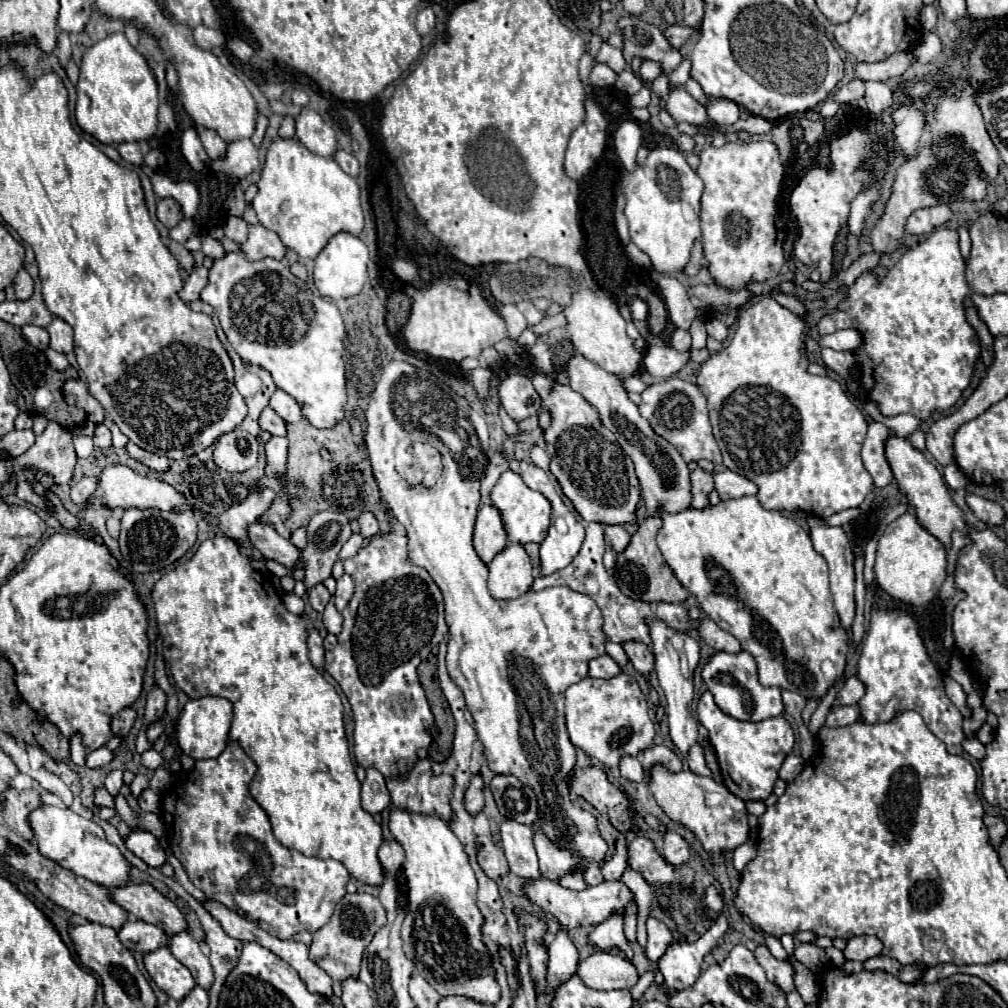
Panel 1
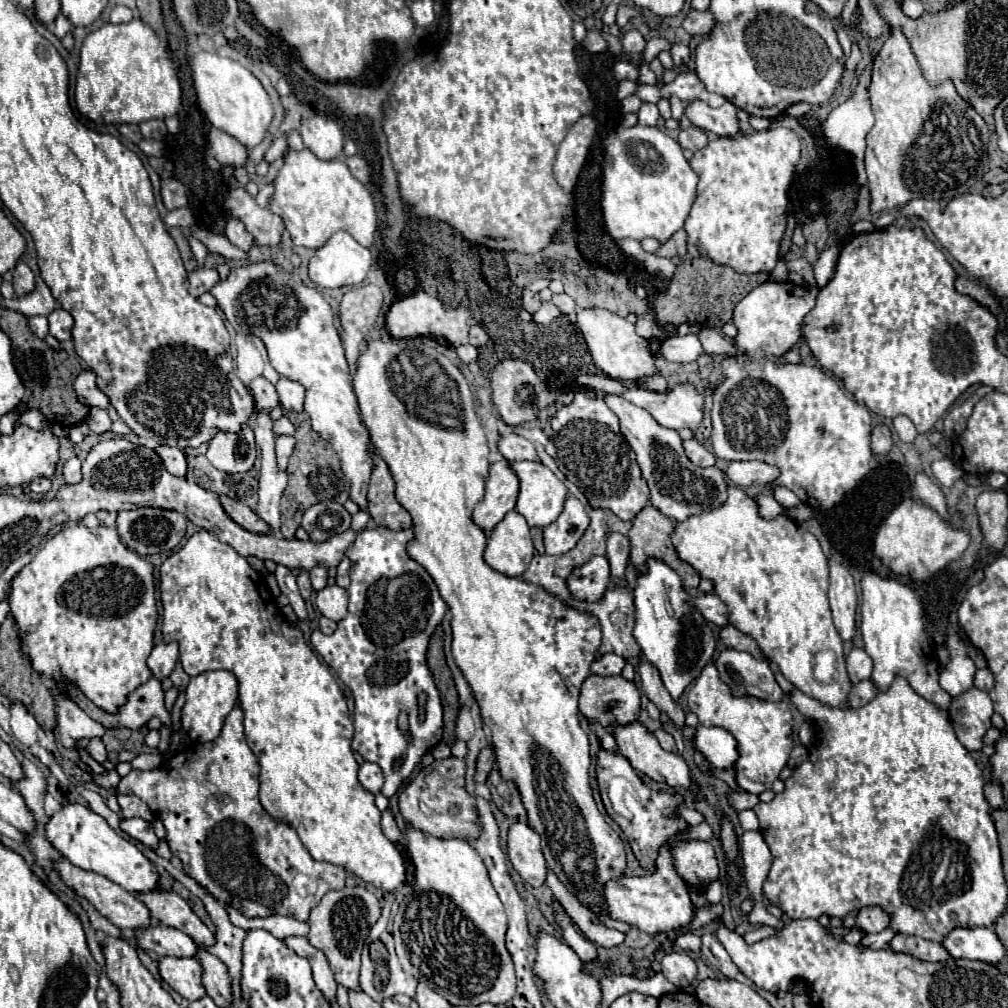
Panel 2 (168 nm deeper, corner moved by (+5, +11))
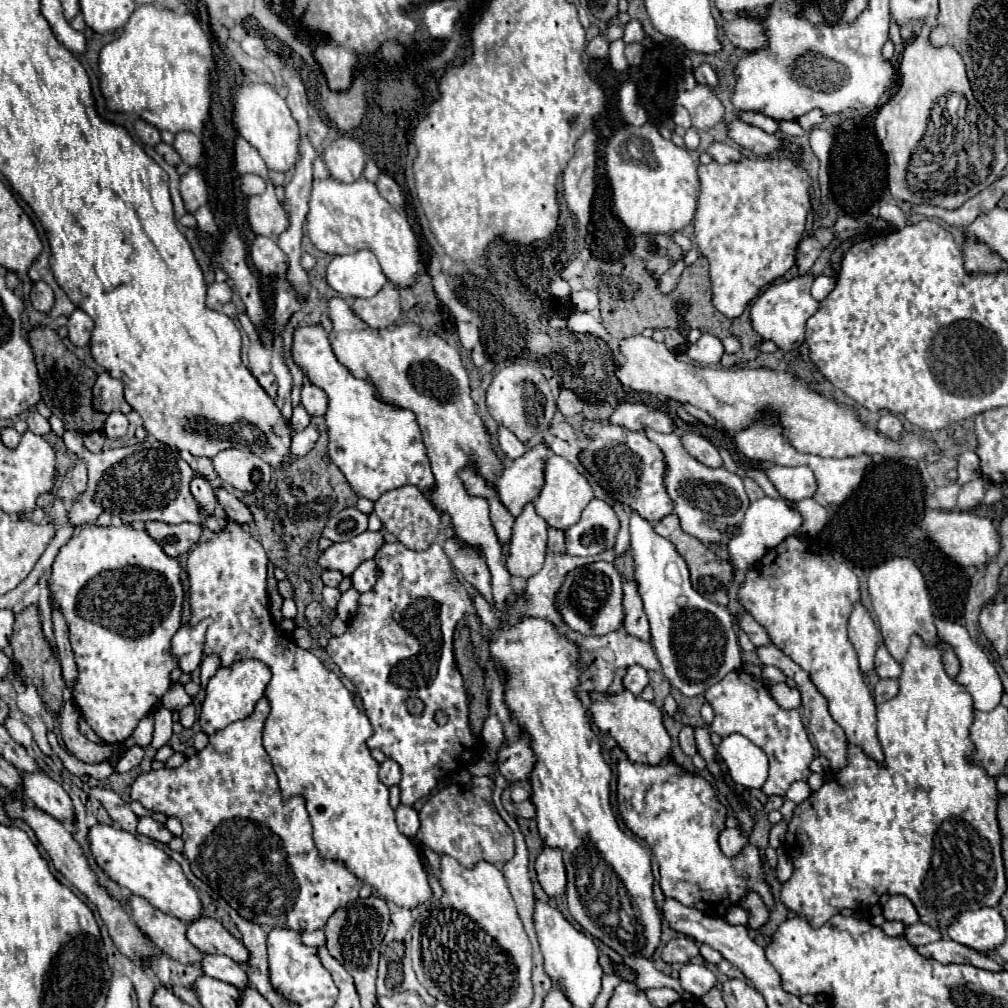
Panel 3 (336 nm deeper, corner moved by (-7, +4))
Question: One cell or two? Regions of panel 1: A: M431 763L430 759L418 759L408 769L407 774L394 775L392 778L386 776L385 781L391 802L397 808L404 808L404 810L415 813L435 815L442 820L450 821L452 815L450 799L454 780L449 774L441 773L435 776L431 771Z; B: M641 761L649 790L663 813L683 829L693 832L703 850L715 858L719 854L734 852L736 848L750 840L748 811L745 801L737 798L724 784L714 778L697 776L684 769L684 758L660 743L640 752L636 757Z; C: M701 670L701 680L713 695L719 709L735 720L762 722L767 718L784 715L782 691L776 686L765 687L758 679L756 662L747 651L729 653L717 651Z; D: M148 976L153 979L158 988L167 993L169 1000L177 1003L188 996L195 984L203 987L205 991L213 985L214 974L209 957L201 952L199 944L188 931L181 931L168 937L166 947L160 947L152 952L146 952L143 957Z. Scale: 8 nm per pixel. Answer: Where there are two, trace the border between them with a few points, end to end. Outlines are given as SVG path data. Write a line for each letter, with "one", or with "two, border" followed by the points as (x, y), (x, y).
A: one
B: two, border (684, 769), (671, 772), (662, 765), (657, 764), (649, 772), (648, 777)
C: one
D: two, border (166, 946), (188, 969), (196, 982)

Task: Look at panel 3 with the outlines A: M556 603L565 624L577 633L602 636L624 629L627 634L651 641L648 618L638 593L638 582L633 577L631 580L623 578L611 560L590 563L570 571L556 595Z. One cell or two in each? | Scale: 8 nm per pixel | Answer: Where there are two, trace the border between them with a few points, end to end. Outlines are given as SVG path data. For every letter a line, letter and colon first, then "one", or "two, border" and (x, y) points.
A: two, border (623, 578), (622, 603), (623, 628)

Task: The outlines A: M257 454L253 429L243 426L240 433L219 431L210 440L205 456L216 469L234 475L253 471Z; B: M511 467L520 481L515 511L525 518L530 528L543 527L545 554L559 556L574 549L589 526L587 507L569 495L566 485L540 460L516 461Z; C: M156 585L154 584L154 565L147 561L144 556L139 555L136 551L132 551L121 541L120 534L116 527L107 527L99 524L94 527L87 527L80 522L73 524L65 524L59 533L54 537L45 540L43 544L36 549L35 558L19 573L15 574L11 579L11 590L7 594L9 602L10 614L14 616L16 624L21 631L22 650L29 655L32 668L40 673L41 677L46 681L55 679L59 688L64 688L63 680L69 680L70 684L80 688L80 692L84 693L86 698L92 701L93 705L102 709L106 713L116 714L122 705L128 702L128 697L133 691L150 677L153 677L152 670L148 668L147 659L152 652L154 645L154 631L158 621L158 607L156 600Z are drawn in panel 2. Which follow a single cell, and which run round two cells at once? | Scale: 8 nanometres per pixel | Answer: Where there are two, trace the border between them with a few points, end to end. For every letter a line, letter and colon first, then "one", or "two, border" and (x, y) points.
A: one
B: two, border (569, 495), (564, 501), (561, 512), (543, 528)
C: one

